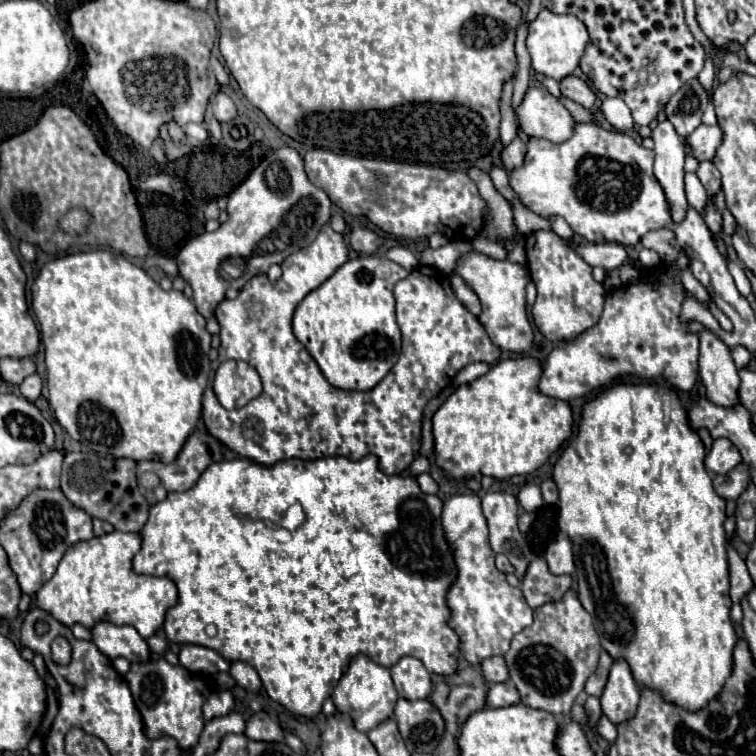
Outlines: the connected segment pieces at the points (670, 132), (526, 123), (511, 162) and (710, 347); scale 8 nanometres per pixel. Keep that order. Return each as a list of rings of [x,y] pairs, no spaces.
[[[660,122],[652,130],[654,140],[654,176],[664,188],[672,222],[684,220],[688,212],[688,200],[684,194],[684,146],[670,122]]]
[[[528,88],[516,108],[516,118],[522,132],[550,142],[568,140],[576,124],[570,112],[546,88]]]
[[[516,136],[508,146],[504,146],[500,150],[500,160],[504,164],[504,168],[510,172],[514,168],[518,168],[524,160],[524,142]]]
[[[708,328],[698,332],[700,338],[700,380],[706,386],[710,402],[732,406],[738,402],[738,370],[730,348]]]

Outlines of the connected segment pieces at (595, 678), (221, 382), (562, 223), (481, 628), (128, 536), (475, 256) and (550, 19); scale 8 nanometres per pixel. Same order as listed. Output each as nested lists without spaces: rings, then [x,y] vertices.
[[[602,650],[596,672],[586,680],[586,688],[584,688],[584,690],[586,690],[586,694],[596,696],[596,698],[600,698],[600,696],[602,696],[602,690],[604,690],[606,680],[608,680],[608,670],[610,670],[610,666],[612,666],[612,658],[608,656],[608,652],[606,652],[606,650]]]
[[[228,360],[216,370],[214,392],[224,408],[240,408],[262,392],[262,382],[250,364],[242,360]]]
[[[562,217],[553,218],[551,221],[552,230],[561,238],[570,240],[573,238],[574,232],[568,223]]]
[[[458,494],[444,502],[442,530],[456,562],[456,580],[448,588],[450,608],[448,626],[460,638],[460,652],[470,664],[480,664],[488,656],[502,656],[510,648],[514,634],[532,624],[532,608],[526,604],[520,588],[512,588],[506,576],[494,566],[494,552],[488,544],[486,518],[480,510],[480,498]]]
[[[114,530],[72,544],[60,560],[56,574],[38,590],[36,606],[52,612],[64,626],[82,624],[92,630],[98,622],[112,622],[134,626],[144,638],[156,634],[162,628],[166,610],[176,604],[178,592],[170,578],[132,572],[132,556],[140,550],[140,542],[140,534]]]
[[[470,252],[460,258],[454,272],[460,274],[466,280],[466,284],[478,294],[482,302],[482,312],[478,320],[488,332],[490,340],[498,348],[514,354],[528,352],[534,344],[534,332],[526,316],[526,298],[524,298],[526,284],[528,284],[526,268],[520,264],[512,264],[508,260],[492,260],[478,252]]]
[[[542,8],[536,16],[536,20],[530,22],[528,32],[528,52],[532,58],[532,68],[538,74],[544,74],[554,80],[562,80],[564,76],[570,76],[574,68],[578,66],[578,60],[584,52],[584,46],[588,44],[588,32],[586,26],[572,14],[560,16],[554,12],[548,12],[548,8]]]

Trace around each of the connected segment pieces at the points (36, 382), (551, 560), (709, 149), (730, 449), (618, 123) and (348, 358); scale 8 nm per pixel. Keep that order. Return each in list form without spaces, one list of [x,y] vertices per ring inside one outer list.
[[[38,374],[28,376],[28,378],[20,384],[20,392],[22,392],[22,396],[24,396],[26,400],[30,400],[30,402],[38,400],[40,394],[42,394],[42,380],[40,380],[40,376],[38,376]]]
[[[558,534],[552,544],[548,544],[544,558],[548,562],[548,570],[552,574],[572,574],[574,558],[572,558],[572,544],[566,534]]]
[[[700,124],[686,140],[684,144],[690,148],[690,154],[702,162],[702,160],[712,160],[716,148],[720,146],[722,140],[722,130],[718,126],[706,126]]]
[[[716,438],[712,444],[712,450],[708,452],[704,466],[706,470],[714,472],[714,474],[726,474],[730,472],[736,464],[740,464],[740,452],[736,450],[736,446],[726,440],[726,438]]]
[[[604,98],[602,100],[602,114],[604,118],[618,130],[618,132],[630,132],[634,126],[634,118],[630,108],[620,98]]]
[[[358,256],[342,264],[324,284],[312,290],[294,312],[294,334],[308,348],[312,358],[318,362],[326,380],[340,390],[372,390],[396,364],[400,356],[400,328],[394,314],[394,270],[388,274],[390,266],[396,264],[386,256]]]

